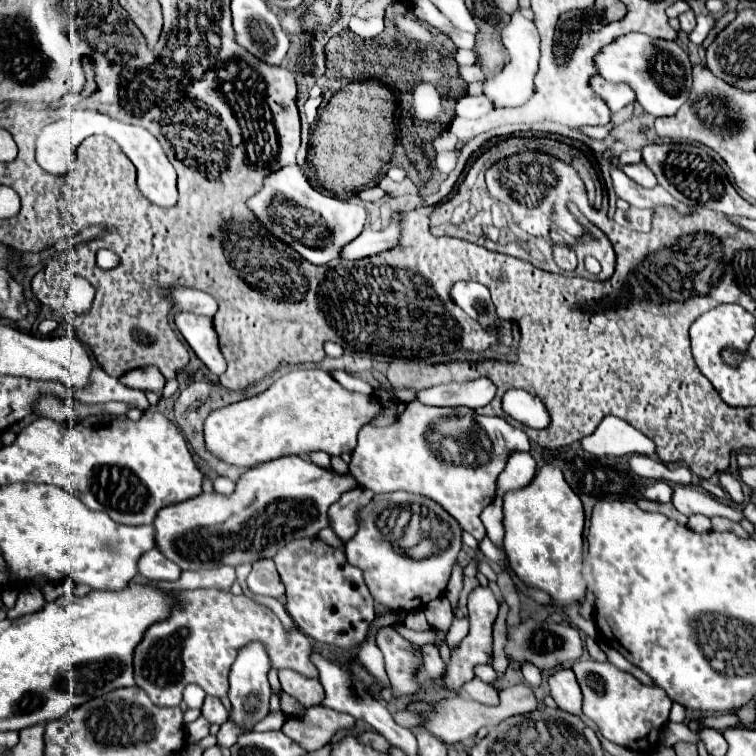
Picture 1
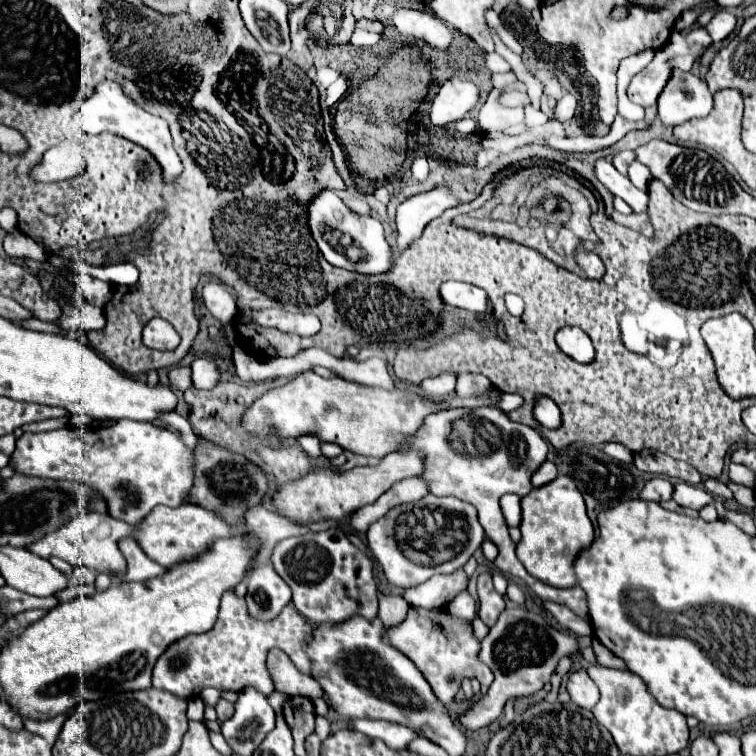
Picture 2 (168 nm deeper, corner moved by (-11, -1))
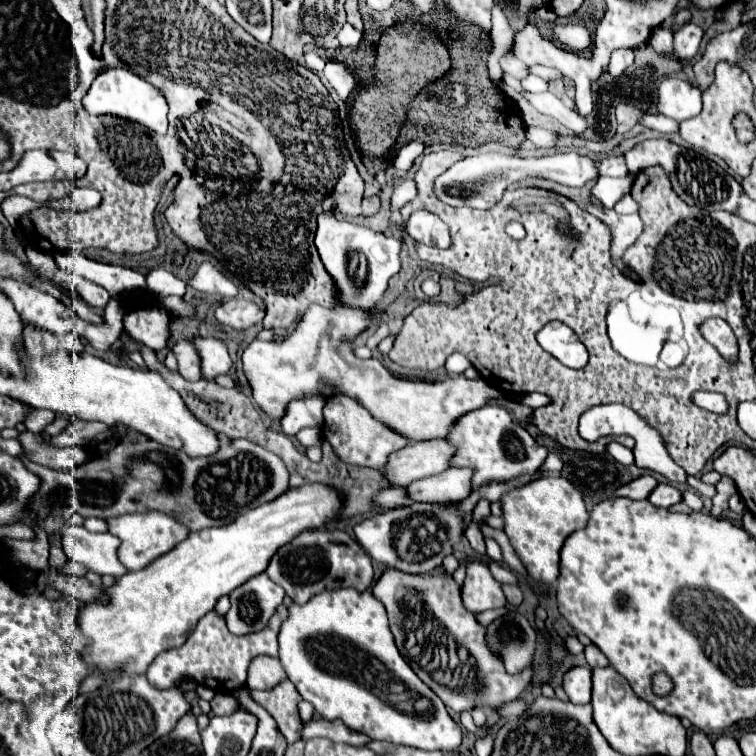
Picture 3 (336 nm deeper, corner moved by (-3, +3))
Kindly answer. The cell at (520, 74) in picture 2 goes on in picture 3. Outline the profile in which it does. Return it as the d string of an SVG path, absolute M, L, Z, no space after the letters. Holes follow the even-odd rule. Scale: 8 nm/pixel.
M529 74L521 81L522 87L529 92L542 93L548 90L548 83L536 75Z

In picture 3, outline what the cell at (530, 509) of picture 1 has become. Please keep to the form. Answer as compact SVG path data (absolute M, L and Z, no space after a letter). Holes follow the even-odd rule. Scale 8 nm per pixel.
M542 475L502 495L502 511L506 523L504 531L528 575L540 583L554 585L558 579L562 543L570 533L574 533L576 529L584 529L584 525L588 523L582 493L566 477Z

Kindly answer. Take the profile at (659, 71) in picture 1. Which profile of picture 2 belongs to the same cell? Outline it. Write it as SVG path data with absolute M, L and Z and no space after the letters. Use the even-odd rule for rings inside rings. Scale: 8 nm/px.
M674 73L658 97L658 117L664 127L676 127L712 111L708 85L692 73Z

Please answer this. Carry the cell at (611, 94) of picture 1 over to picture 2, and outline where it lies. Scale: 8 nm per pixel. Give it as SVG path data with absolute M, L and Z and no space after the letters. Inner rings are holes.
M696 27L692 31L688 31L684 37L675 37L675 31L671 33L668 43L662 49L656 49L654 59L650 61L650 65L646 65L638 75L632 77L630 85L628 85L628 99L640 107L652 107L656 105L658 95L662 93L662 89L666 87L666 83L670 81L672 73L678 71L690 71L692 63L706 51L706 47L712 43L708 31L704 27Z

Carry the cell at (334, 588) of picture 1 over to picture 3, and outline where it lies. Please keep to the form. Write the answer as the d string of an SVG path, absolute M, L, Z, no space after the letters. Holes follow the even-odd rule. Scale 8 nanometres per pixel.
M312 529L300 533L288 545L282 545L276 555L272 555L266 573L298 605L304 605L316 593L326 589L354 587L358 593L366 591L374 579L372 559L368 553L364 553L360 543L340 529Z

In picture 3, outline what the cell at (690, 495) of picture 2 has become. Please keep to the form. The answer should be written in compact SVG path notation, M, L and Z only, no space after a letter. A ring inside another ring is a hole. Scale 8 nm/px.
M660 483L648 497L650 503L654 505L660 505L660 507L670 507L670 505L676 505L682 501L682 491L672 487L670 483Z

